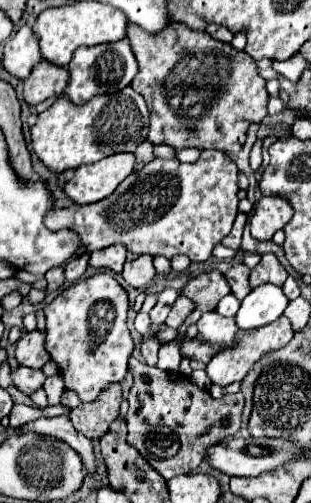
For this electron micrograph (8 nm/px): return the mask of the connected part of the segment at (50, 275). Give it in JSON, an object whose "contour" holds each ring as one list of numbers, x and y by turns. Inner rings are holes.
{"contour":[[62,266,48,270,44,276,46,276,46,280,48,280,46,294,52,294,54,290,58,290,58,288,64,284,64,270,62,270]]}

